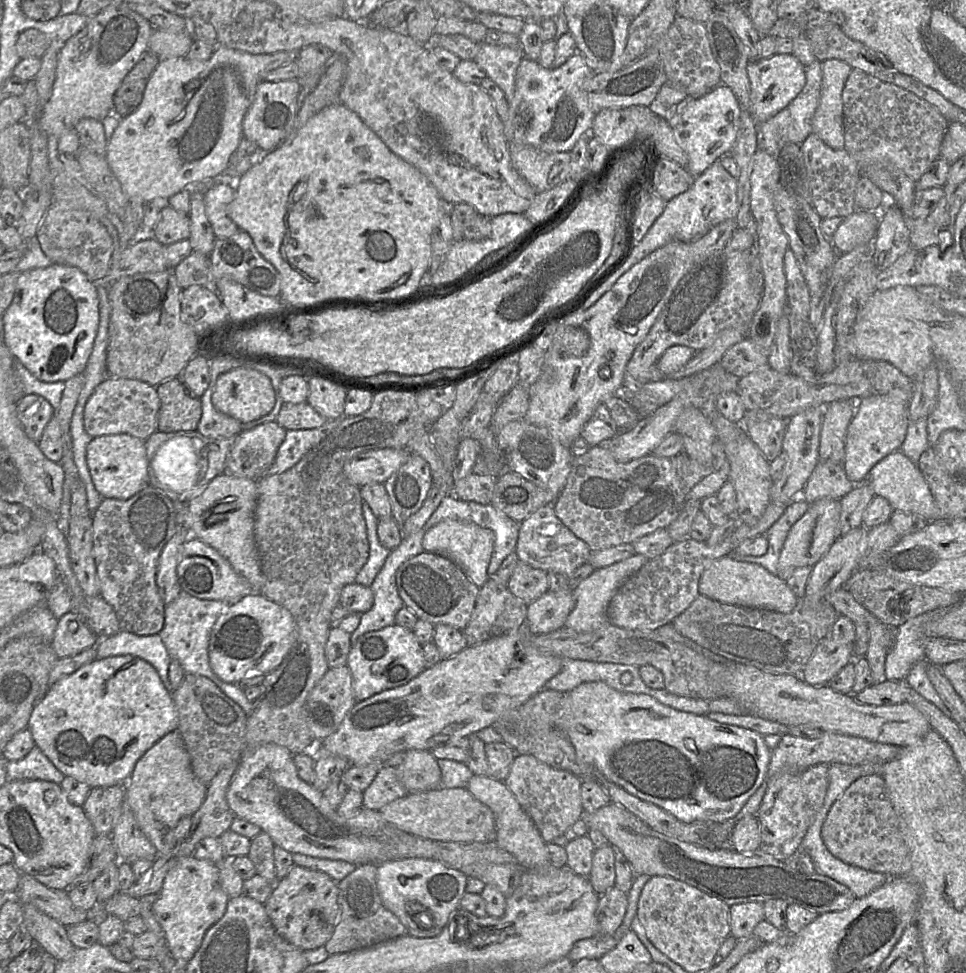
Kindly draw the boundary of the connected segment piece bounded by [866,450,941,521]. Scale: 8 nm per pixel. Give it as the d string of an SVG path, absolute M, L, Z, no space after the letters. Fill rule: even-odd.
M900 450L879 461L871 469L866 481L871 486L874 495L888 500L893 510L910 512L928 521L941 519L941 511L937 507L932 492L917 464L907 458Z

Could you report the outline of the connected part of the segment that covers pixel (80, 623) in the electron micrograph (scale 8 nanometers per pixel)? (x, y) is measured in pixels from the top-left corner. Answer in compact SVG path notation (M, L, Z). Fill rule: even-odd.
M74 611L58 619L51 646L58 658L76 655L98 644L99 636Z

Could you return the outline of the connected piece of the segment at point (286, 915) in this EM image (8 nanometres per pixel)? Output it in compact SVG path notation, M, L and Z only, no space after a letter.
M294 865L282 879L276 881L264 906L278 934L289 943L307 951L324 946L332 936L339 920L338 895L337 882L329 875L321 871Z

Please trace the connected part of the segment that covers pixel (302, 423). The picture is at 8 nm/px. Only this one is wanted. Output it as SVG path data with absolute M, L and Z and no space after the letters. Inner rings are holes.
M307 401L293 404L282 403L275 420L286 430L314 429L327 422Z

